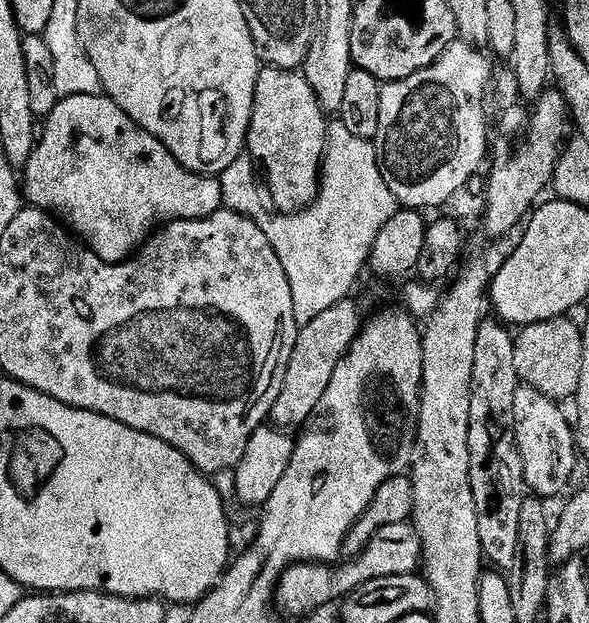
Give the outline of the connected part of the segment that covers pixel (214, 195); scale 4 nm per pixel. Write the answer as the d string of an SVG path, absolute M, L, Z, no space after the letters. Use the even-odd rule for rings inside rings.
M74 95L73 97L63 98L56 106L54 111L43 122L42 132L39 134L34 151L30 155L28 165L22 171L22 193L26 198L27 204L33 209L42 209L45 213L52 214L59 219L83 244L91 249L98 259L102 259L107 265L118 265L121 261L127 261L139 250L140 246L165 225L171 225L174 221L193 221L194 219L206 219L214 215L222 208L222 187L215 176L202 173L192 173L150 131L146 131L122 107L118 107L112 102L112 98L107 95Z

